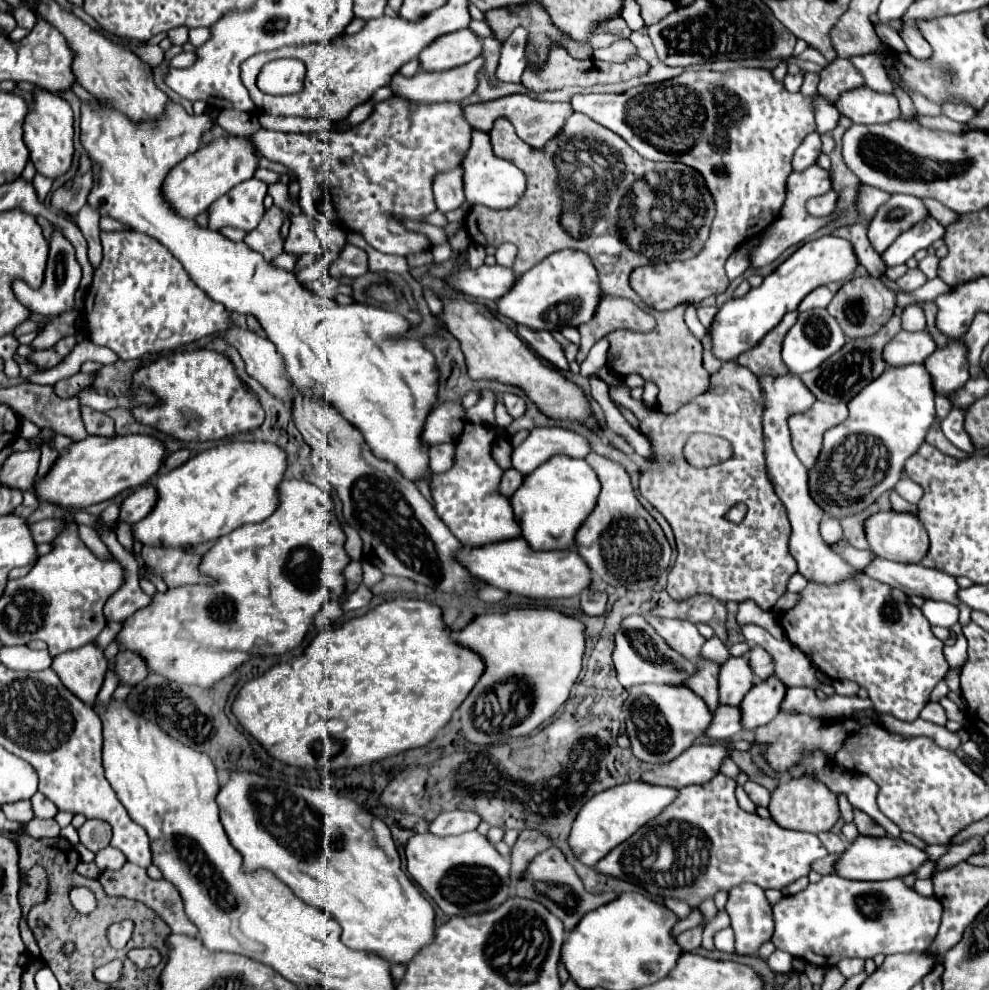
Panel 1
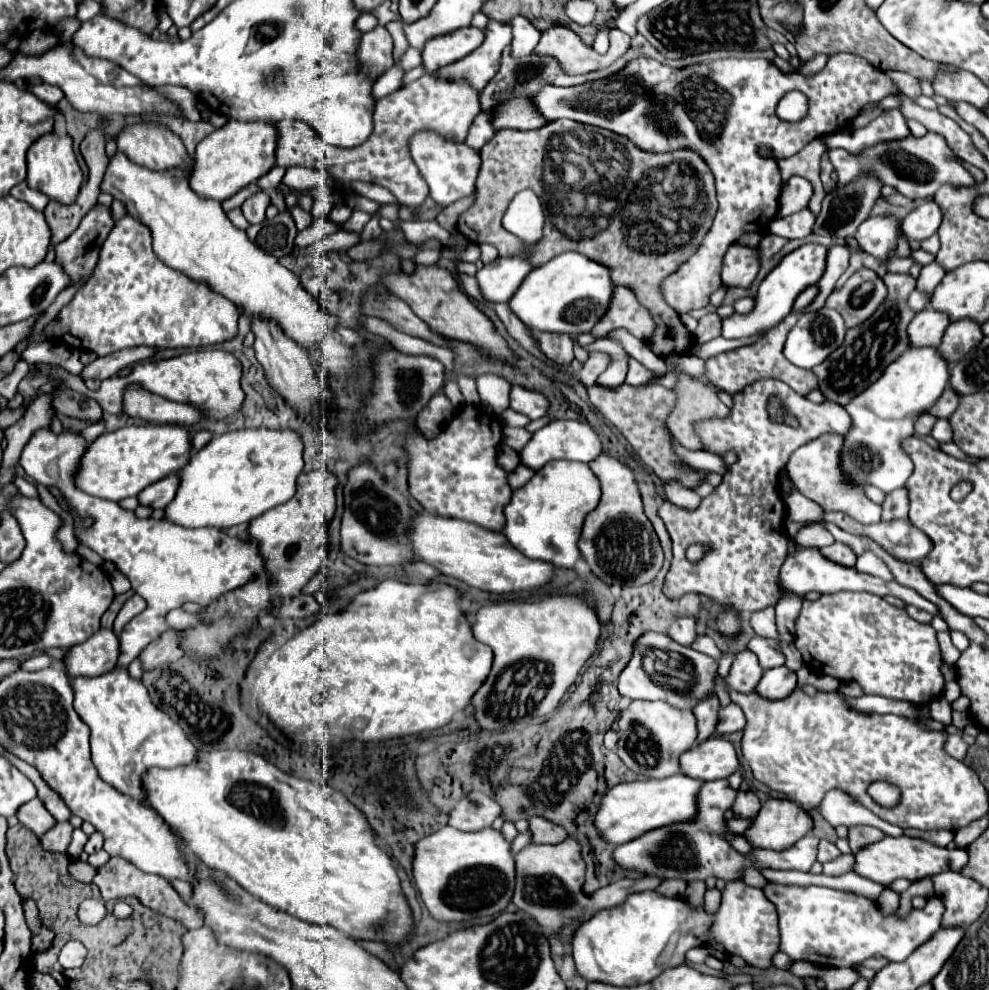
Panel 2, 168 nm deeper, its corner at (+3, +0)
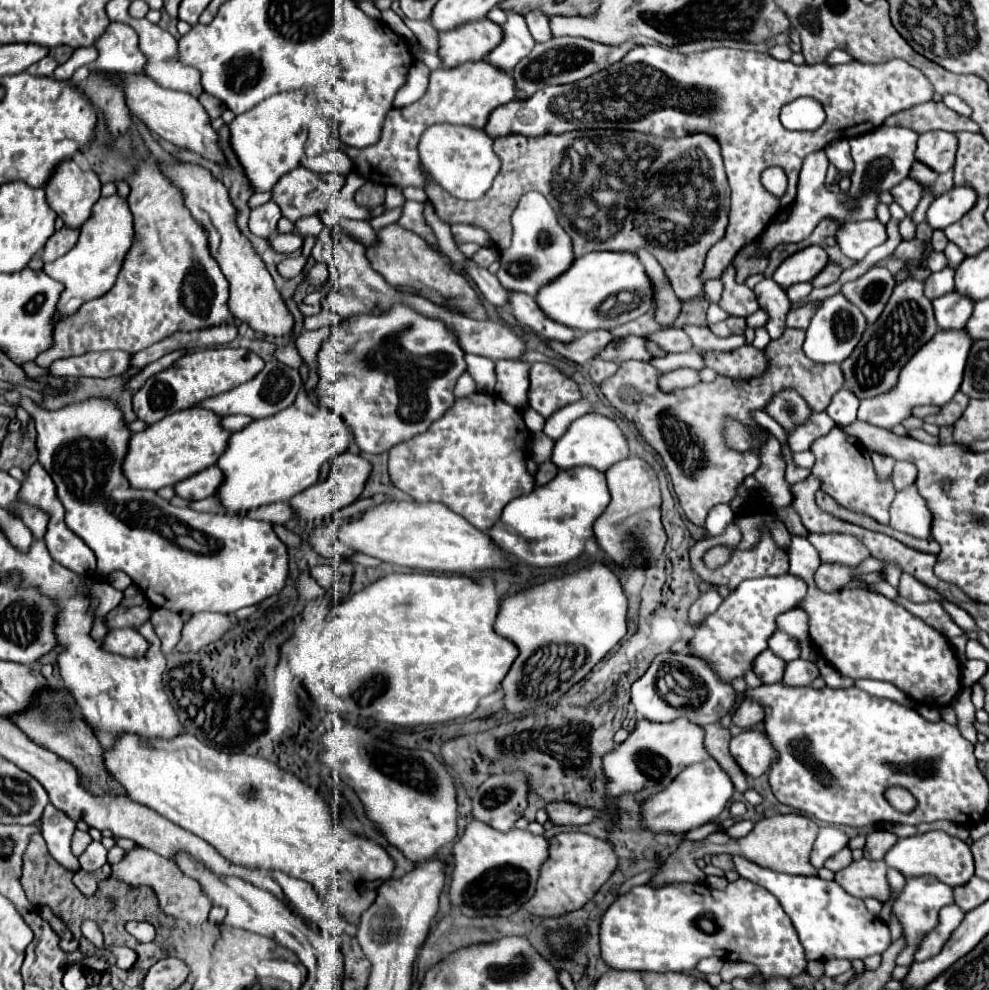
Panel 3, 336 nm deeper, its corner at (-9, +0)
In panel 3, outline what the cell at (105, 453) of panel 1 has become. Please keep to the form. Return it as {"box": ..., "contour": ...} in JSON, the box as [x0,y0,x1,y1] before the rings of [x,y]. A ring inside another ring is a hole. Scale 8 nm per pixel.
{"box":[122,407,230,491],"contour":[[[190,407],[164,417],[162,421],[134,433],[124,455],[122,473],[126,475],[130,487],[158,491],[160,487],[176,485],[186,477],[212,467],[216,459],[224,453],[230,433],[220,427],[220,417],[212,411]]]}

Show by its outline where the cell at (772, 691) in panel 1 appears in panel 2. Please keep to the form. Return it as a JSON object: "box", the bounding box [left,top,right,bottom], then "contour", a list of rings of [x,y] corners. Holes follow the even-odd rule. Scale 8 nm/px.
{"box":[756,665,796,699],"contour":[[[784,665],[764,671],[764,677],[756,687],[758,695],[766,699],[784,699],[794,689],[796,689],[796,673]]]}

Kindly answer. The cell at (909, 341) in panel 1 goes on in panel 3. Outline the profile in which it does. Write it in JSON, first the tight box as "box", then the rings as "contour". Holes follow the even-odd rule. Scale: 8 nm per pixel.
{"box":[932,291,972,331],"contour":[[[950,291],[938,299],[932,301],[934,305],[934,315],[936,315],[936,323],[942,331],[960,331],[966,327],[966,321],[972,315],[972,299]]]}

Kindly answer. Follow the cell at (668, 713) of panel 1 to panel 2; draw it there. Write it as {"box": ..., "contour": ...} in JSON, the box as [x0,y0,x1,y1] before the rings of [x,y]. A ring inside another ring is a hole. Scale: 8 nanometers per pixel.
{"box":[618,701,696,779],"contour":[[[632,701],[626,711],[620,713],[620,739],[618,757],[622,763],[644,777],[662,779],[680,773],[680,755],[696,745],[696,717],[692,711],[678,711],[662,701]]]}

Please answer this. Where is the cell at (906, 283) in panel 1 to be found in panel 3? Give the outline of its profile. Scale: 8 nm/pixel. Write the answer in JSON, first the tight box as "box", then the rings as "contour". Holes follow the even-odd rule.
{"box":[842,279,938,399],"contour":[[[906,279],[894,287],[894,293],[878,317],[876,323],[868,325],[858,347],[848,359],[842,361],[842,373],[846,387],[858,397],[868,399],[876,397],[894,387],[898,381],[900,369],[910,361],[910,357],[926,345],[938,333],[934,311],[930,299],[924,297],[924,285],[916,279]]]}

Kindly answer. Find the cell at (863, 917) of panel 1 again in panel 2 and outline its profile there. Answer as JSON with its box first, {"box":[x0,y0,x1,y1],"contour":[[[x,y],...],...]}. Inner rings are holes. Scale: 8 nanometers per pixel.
{"box":[762,881,944,967],"contour":[[[768,881],[762,891],[776,905],[776,911],[780,917],[780,935],[782,935],[780,951],[784,951],[794,961],[808,961],[808,959],[812,961],[814,957],[820,967],[830,967],[830,965],[832,967],[852,967],[854,963],[860,963],[874,955],[886,957],[888,961],[904,961],[916,947],[926,943],[940,929],[942,913],[944,913],[942,901],[938,897],[930,897],[922,911],[910,911],[906,919],[898,919],[896,915],[884,917],[878,911],[874,901],[868,901],[858,895],[842,893],[830,887],[816,887],[816,885],[798,887],[798,885],[778,885],[778,883]]]}

